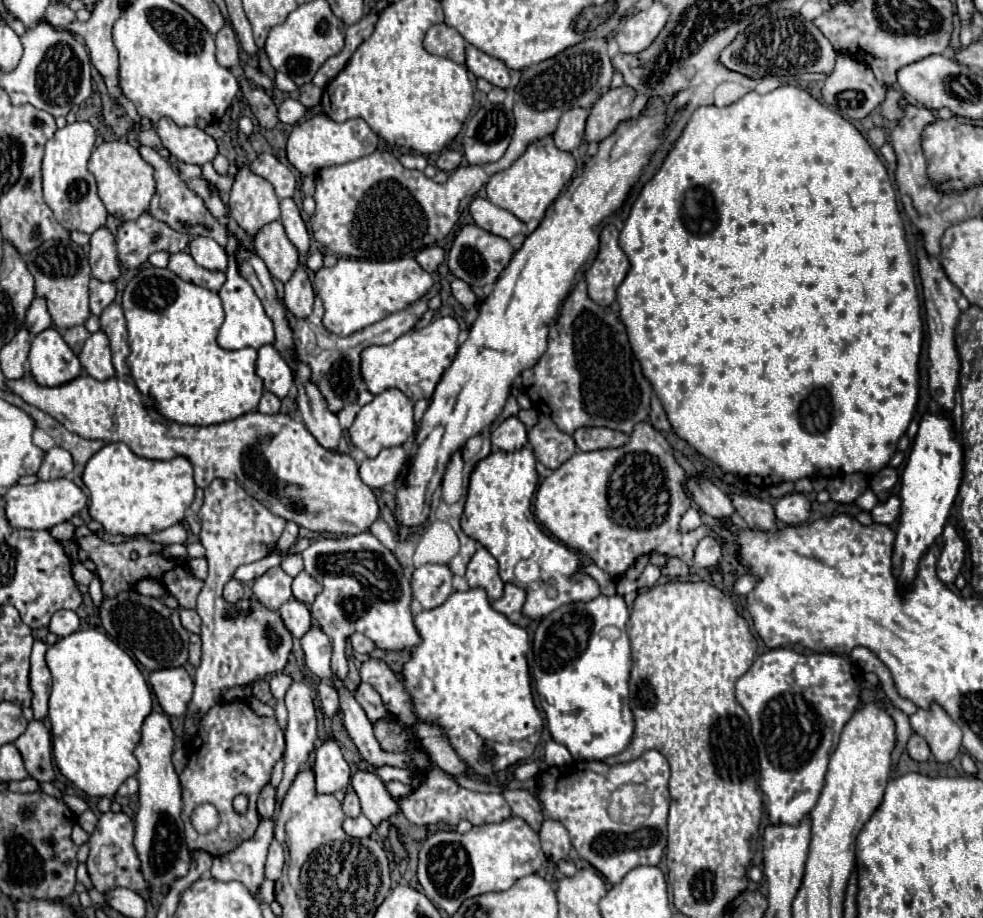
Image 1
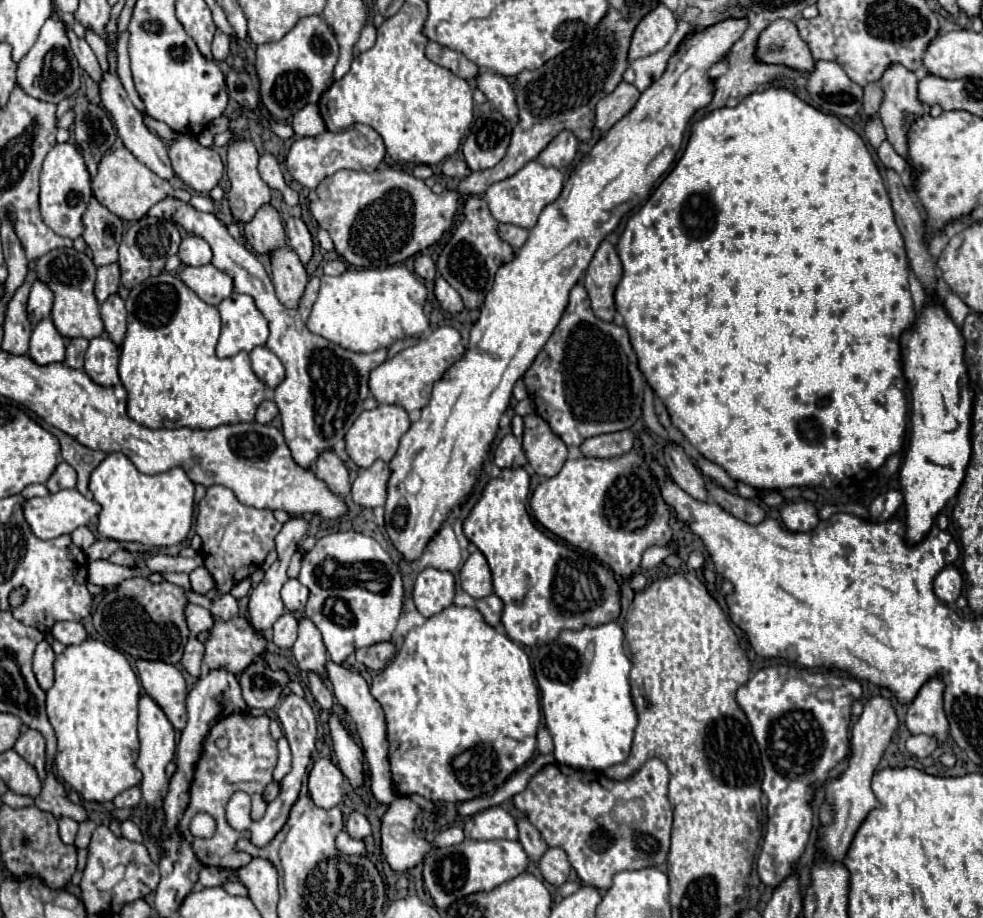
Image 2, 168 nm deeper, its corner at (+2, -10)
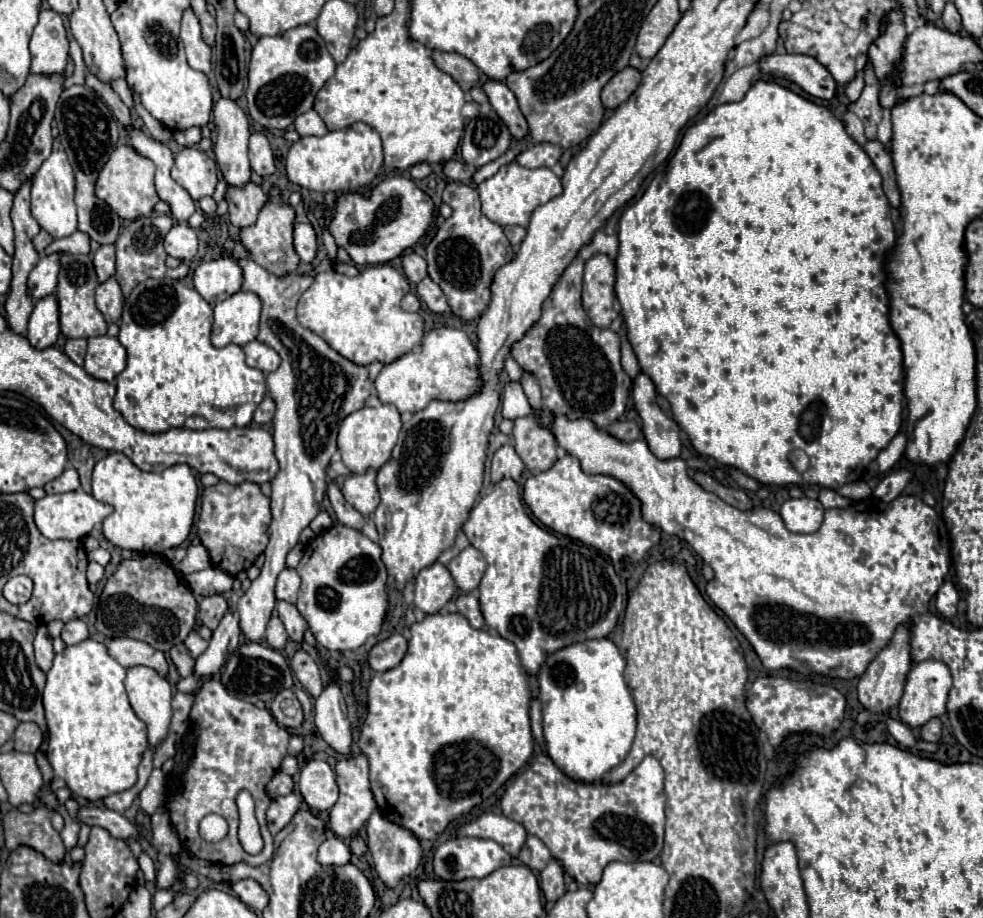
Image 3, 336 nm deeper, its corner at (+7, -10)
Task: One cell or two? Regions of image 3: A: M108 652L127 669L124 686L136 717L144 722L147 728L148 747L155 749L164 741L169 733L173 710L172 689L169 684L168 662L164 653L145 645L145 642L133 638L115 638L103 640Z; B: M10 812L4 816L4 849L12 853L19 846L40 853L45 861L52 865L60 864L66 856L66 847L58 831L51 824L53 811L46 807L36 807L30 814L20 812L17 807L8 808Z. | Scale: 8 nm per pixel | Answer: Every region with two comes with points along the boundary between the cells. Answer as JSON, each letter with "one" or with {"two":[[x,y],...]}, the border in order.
{"A":{"two":[[127,669],[134,665],[146,665],[167,679]]},"B":"one"}

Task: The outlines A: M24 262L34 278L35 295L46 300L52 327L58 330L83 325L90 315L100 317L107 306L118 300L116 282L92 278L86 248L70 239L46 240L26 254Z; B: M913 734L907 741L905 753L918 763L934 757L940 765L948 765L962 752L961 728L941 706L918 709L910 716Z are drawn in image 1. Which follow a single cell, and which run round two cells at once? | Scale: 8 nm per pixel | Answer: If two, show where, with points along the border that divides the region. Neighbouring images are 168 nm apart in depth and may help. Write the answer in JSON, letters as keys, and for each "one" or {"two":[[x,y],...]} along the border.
{"A":{"two":[[92,278],[87,286],[90,314]]},"B":{"two":[[913,733],[918,733],[924,739],[931,755]]}}

